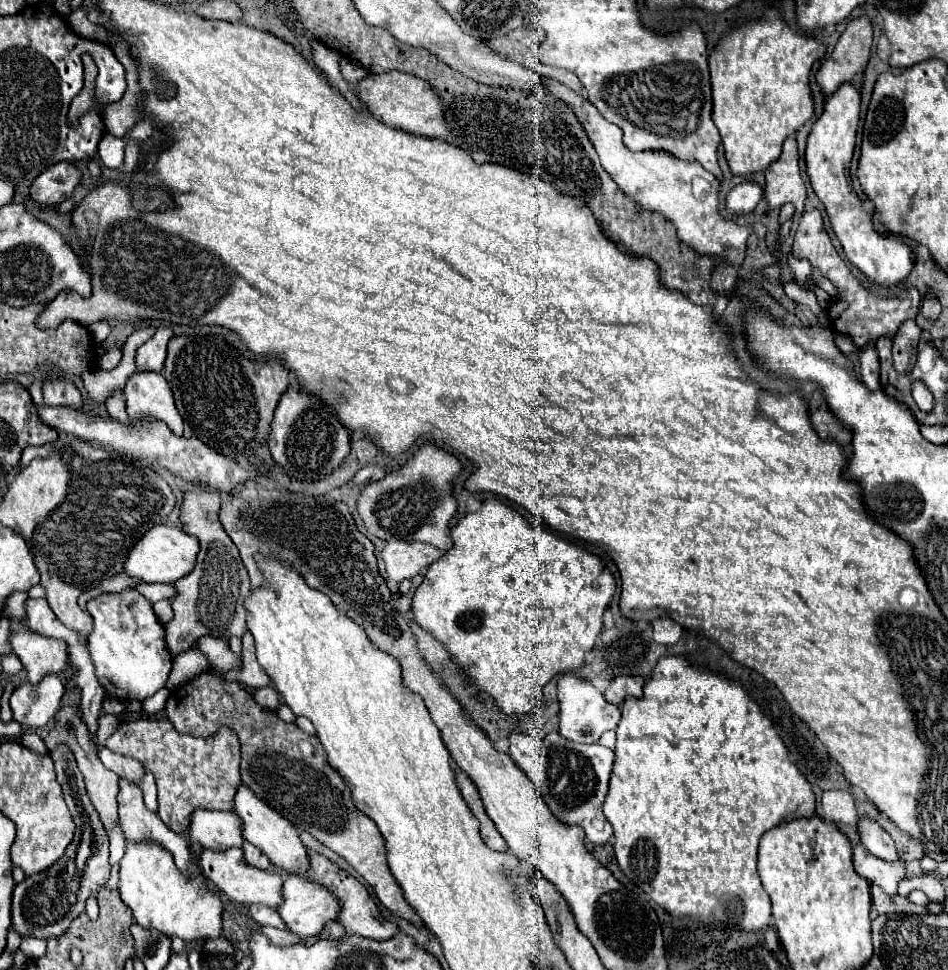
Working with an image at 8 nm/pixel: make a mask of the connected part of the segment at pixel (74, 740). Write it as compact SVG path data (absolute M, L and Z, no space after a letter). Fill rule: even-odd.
M66 689L63 695L63 701L61 701L61 711L57 713L57 729L51 731L45 739L45 745L49 749L53 749L57 743L69 743L69 747L73 747L73 753L75 753L75 759L77 759L77 765L85 777L85 785L87 785L87 793L89 793L89 799L105 827L107 833L111 833L111 829L119 823L119 815L117 815L117 791L119 791L119 777L105 769L103 763L97 759L97 747L95 743L89 739L89 731L81 721L79 717L79 711L77 711L77 705L79 705L79 692L77 689ZM67 724L70 724L67 727Z

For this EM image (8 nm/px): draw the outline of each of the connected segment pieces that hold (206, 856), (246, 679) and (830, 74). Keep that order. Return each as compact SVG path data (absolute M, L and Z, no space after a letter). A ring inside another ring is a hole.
M227 849L227 851L201 851L199 853L199 867L207 879L211 879L229 901L251 905L259 903L265 907L275 907L281 903L281 875L275 871L257 871L255 867L249 867L243 859L241 849Z
M247 633L243 637L243 665L241 665L241 669L229 671L227 675L233 675L233 681L243 683L253 689L269 685L269 675L259 667L257 659L255 659L255 643L253 643L251 633Z
M867 17L851 21L839 37L831 57L821 65L815 79L823 97L833 95L843 83L855 81L869 61L873 31Z

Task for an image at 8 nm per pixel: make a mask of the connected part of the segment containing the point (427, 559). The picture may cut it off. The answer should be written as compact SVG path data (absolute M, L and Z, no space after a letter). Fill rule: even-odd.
M391 539L385 543L383 561L389 577L401 583L403 579L413 579L415 575L419 575L423 569L427 569L437 559L441 559L441 555L445 553L447 551L427 543L419 543L419 541L407 543L407 541Z

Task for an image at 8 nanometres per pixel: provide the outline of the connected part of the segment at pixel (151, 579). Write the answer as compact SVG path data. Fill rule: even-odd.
M155 525L151 527L131 549L125 565L123 565L123 573L135 579L141 579L145 583L175 583L177 579L185 577L195 563L199 551L199 543L197 539L193 539L191 535L187 535L181 527L171 527L171 525Z

